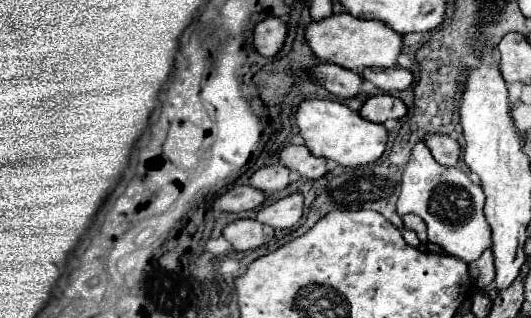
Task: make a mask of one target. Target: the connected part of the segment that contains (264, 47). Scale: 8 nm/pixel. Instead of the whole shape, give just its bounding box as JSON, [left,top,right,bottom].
[253,16,287,56]

